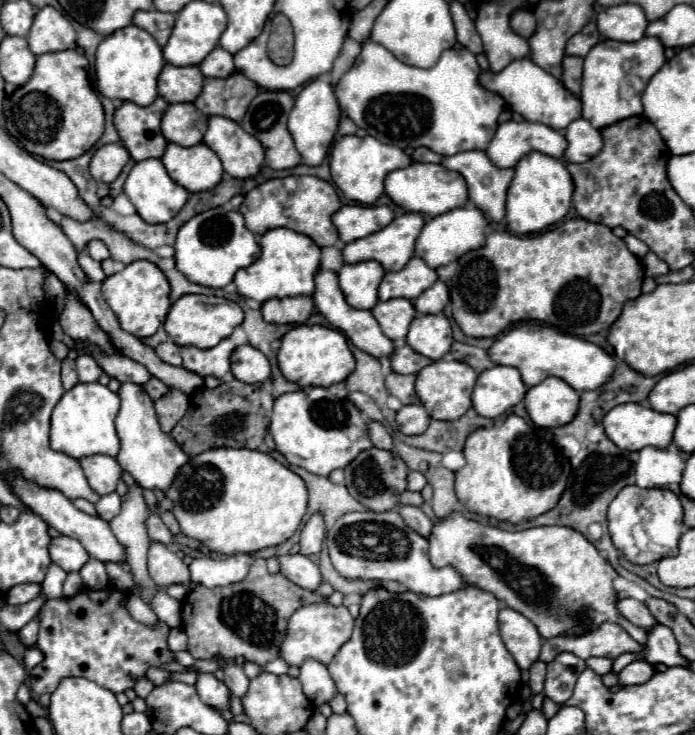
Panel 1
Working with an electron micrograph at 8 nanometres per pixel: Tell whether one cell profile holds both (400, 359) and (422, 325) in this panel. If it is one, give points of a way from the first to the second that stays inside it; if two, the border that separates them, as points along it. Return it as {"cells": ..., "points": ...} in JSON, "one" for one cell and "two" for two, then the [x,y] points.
{"cells":"two","points":[[404,342],[405,344],[408,344],[414,351],[416,351],[416,353],[423,355],[425,358],[433,359],[433,361]]}

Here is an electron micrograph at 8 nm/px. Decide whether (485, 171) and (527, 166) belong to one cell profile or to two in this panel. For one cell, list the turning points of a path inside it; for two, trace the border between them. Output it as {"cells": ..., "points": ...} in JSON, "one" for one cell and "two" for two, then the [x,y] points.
{"cells":"two","points":[[504,223],[505,200],[507,197],[507,190],[509,184],[512,182],[513,179],[513,168]]}

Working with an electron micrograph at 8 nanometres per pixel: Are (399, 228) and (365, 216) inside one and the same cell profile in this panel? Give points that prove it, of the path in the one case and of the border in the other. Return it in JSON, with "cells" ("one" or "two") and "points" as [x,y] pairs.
{"cells":"two","points":[[342,244],[352,243],[353,240],[361,239],[365,236],[371,235],[373,232],[380,231],[381,228],[387,227],[395,218]]}

